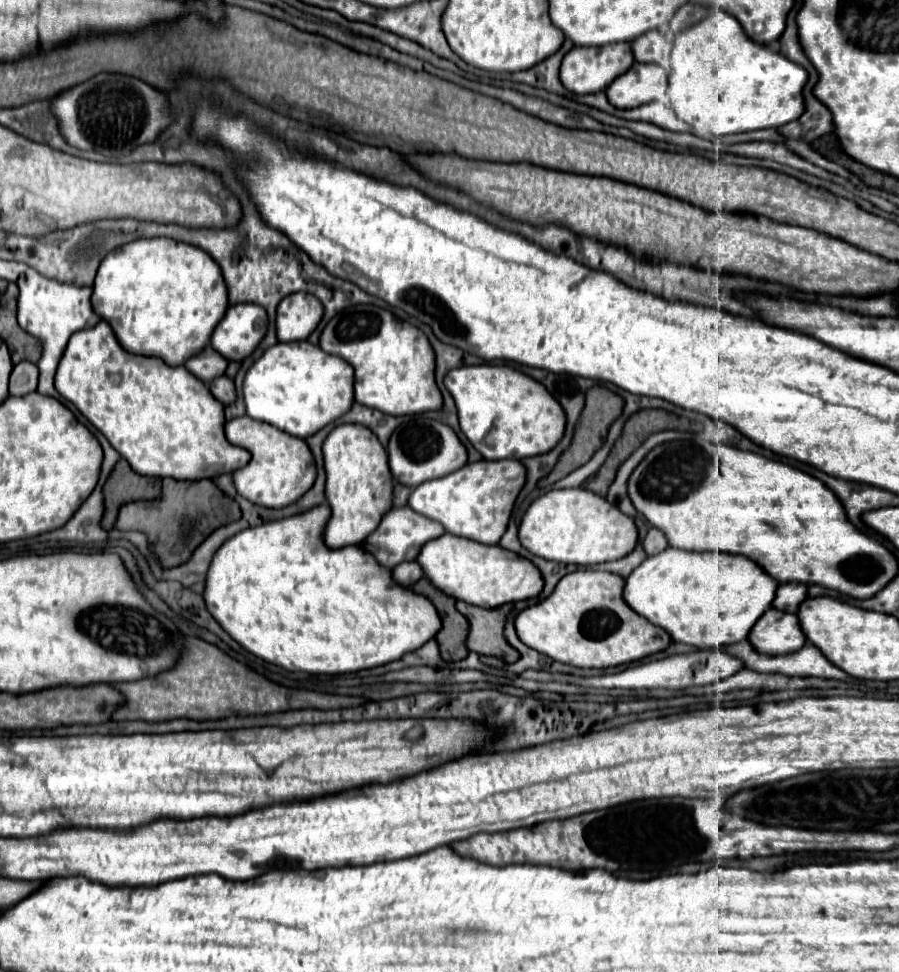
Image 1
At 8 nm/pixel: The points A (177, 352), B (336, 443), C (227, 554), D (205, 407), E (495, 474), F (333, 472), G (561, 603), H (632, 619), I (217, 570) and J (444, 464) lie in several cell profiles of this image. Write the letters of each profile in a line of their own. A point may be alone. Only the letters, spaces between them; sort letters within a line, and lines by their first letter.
A
B F
C I
D
E
G H
J

